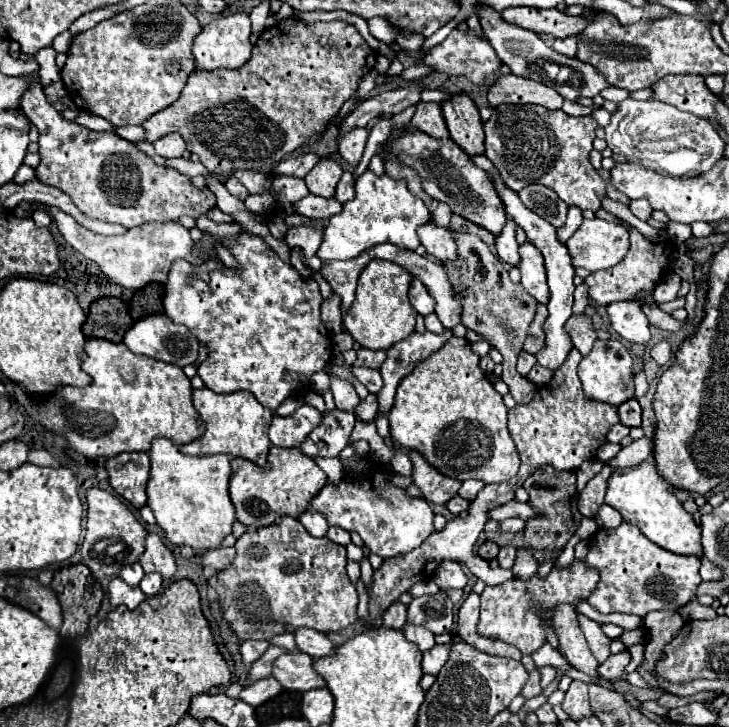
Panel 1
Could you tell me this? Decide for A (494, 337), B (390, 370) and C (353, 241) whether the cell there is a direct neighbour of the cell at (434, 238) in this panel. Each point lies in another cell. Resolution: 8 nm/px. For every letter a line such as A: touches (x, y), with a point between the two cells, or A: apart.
A: touches (455, 245)
B: apart
C: touches (418, 227)

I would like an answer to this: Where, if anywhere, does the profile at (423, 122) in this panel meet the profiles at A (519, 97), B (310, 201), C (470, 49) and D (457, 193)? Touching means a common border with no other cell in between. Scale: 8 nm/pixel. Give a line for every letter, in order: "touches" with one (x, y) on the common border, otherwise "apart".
A: apart
B: apart
C: apart
D: touches (428, 134)

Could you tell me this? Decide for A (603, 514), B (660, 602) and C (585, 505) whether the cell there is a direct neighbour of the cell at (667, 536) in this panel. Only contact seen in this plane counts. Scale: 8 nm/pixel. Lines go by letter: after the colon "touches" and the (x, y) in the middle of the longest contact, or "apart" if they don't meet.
A: touches (615, 509)
B: touches (657, 543)
C: touches (606, 485)

